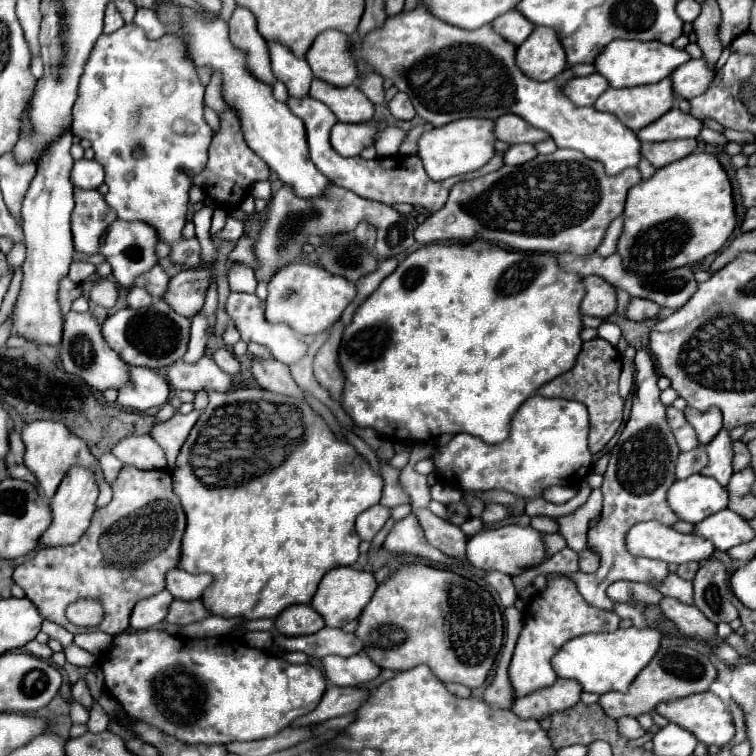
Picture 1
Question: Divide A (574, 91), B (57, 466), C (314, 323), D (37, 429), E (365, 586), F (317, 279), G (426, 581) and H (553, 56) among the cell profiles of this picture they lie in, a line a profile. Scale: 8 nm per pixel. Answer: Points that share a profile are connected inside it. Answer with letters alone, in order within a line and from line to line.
A
B D
C F
E
G
H

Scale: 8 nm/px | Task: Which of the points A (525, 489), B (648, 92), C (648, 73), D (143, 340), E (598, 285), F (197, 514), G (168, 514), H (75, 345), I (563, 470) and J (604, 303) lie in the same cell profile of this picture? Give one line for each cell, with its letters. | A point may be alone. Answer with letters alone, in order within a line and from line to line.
A I
B
C
D
E J
F
G
H

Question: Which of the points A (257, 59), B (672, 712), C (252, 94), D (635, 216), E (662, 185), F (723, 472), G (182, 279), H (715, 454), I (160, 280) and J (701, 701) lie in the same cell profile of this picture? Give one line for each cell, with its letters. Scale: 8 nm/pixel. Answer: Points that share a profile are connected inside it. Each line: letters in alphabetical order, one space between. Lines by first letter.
A
B J
C
D E
F H
G
I

